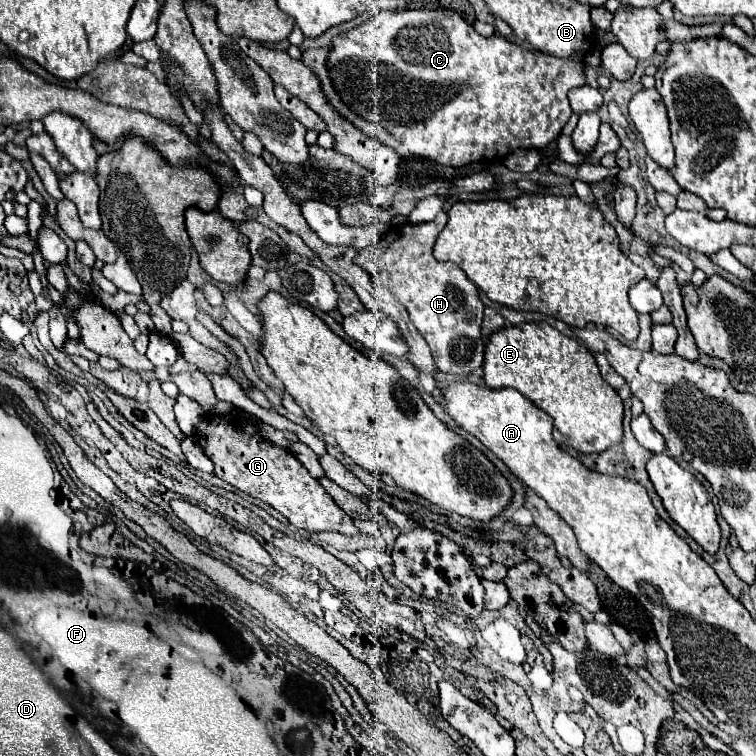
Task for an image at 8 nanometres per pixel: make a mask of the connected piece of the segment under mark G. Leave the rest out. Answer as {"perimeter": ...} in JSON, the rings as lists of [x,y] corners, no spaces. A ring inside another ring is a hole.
{"perimeter":[[[208,414],[198,424],[194,440],[200,444],[204,454],[214,462],[216,466],[214,474],[218,478],[274,506],[296,528],[302,528],[306,532],[340,532],[346,536],[360,534],[354,522],[346,518],[342,510],[338,510],[330,494],[326,494],[326,490],[318,486],[318,480],[310,476],[310,472],[298,462],[298,458],[292,452],[266,442],[258,434],[258,428],[251,422],[243,419],[241,421],[236,416],[233,421],[229,417]],[[332,516],[336,520],[332,520]]]}

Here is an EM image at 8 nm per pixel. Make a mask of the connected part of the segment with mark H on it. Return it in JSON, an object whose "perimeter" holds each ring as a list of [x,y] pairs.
{"perimeter":[[[440,212],[432,222],[408,222],[398,228],[390,228],[376,244],[360,252],[360,256],[366,254],[366,260],[358,256],[354,262],[366,266],[372,272],[374,284],[386,288],[398,302],[406,306],[412,324],[428,342],[438,370],[456,376],[468,376],[484,362],[484,342],[480,330],[484,304],[480,302],[474,282],[470,282],[456,264],[438,262],[432,256],[436,236],[446,226],[446,220],[446,212]]]}

